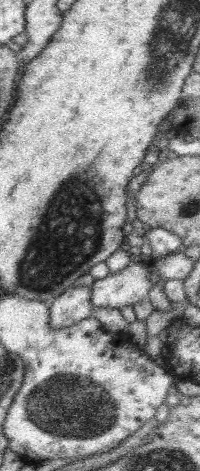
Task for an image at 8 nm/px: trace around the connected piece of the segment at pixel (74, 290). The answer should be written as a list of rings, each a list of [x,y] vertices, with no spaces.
[[[75,282],[58,295],[49,308],[50,325],[52,329],[70,327],[92,316],[92,312],[90,288],[79,286]]]

